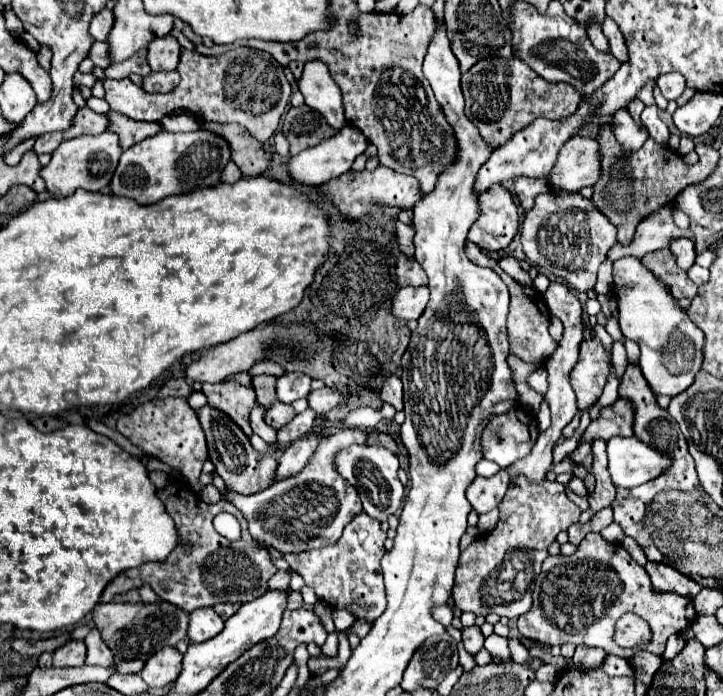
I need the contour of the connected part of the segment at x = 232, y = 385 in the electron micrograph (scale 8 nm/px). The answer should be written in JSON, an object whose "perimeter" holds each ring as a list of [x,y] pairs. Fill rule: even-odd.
{"perimeter":[[[236,373],[226,377],[220,383],[202,383],[202,393],[206,395],[208,403],[216,409],[222,409],[230,419],[236,421],[236,425],[250,437],[250,409],[256,405],[254,389],[250,385],[248,373]]]}

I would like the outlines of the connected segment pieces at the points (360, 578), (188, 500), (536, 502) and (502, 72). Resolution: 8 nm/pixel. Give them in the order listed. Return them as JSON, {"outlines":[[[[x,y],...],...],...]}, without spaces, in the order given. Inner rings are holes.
{"outlines":[[[[362,511],[344,527],[344,533],[336,545],[304,553],[288,553],[284,555],[284,561],[288,561],[288,565],[304,577],[306,585],[312,587],[330,607],[348,609],[356,613],[358,619],[374,621],[386,609],[384,579],[380,571],[380,559],[386,553],[384,541],[386,533],[380,529],[380,521]]],[[[176,481],[172,487],[160,489],[158,497],[166,505],[168,513],[172,515],[180,537],[192,543],[192,553],[186,555],[184,551],[174,549],[174,553],[168,557],[166,563],[144,563],[136,569],[130,569],[118,575],[104,589],[100,597],[102,603],[112,601],[112,597],[118,593],[126,593],[130,589],[140,589],[142,585],[150,585],[162,601],[168,601],[184,609],[186,613],[190,613],[198,607],[214,607],[216,603],[248,603],[268,591],[268,579],[270,575],[276,573],[270,551],[266,547],[260,547],[250,537],[246,523],[240,521],[242,513],[238,513],[234,505],[226,501],[220,501],[216,505],[200,503],[198,495],[180,481]],[[220,511],[228,511],[240,521],[242,535],[238,541],[228,541],[226,537],[216,533],[216,529],[212,527],[212,519]],[[218,549],[226,549],[226,551],[218,551]]],[[[548,479],[540,481],[538,485],[530,485],[530,481],[518,481],[516,487],[508,489],[498,509],[500,509],[500,521],[496,529],[490,531],[488,535],[478,537],[474,545],[470,545],[466,551],[460,553],[452,595],[460,611],[470,611],[482,617],[486,617],[488,613],[496,613],[500,617],[514,619],[530,611],[532,585],[528,585],[528,589],[514,599],[506,599],[504,595],[500,595],[496,587],[496,581],[498,581],[496,573],[502,569],[502,563],[510,553],[530,549],[534,575],[538,575],[542,561],[548,557],[548,545],[556,541],[556,535],[560,531],[566,531],[572,523],[576,523],[582,511],[566,497],[564,485]]],[[[490,57],[478,61],[472,69],[468,69],[468,73],[462,75],[462,93],[466,99],[466,117],[494,147],[504,145],[514,133],[530,125],[536,117],[560,121],[574,115],[582,99],[578,91],[566,83],[544,81],[518,57]]]]}

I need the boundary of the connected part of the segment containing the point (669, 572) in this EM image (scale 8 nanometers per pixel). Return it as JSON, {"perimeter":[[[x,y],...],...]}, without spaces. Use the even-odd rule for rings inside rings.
{"perimeter":[[[646,563],[646,573],[652,579],[652,591],[654,593],[678,593],[682,597],[696,597],[700,591],[700,585],[690,581],[686,575],[678,573],[674,567],[664,563]]]}

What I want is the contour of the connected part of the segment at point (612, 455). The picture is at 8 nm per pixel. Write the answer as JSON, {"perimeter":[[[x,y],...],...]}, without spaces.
{"perimeter":[[[612,437],[608,441],[608,471],[612,483],[618,487],[638,487],[656,477],[660,477],[672,465],[672,457],[652,449],[650,445],[642,443],[638,437]]]}

